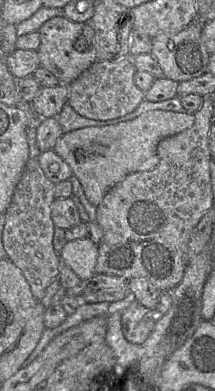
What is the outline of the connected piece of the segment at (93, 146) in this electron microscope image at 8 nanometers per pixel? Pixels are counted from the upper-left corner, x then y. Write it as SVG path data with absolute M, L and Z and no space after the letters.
M152 110L115 125L86 127L63 133L53 150L70 166L87 200L97 207L105 194L129 174L153 170L159 163L158 143L189 129L194 121L194 114Z

